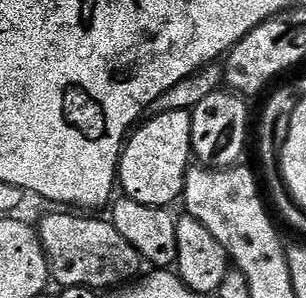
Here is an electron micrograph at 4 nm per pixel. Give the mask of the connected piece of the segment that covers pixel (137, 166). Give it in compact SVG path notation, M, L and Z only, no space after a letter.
M187 110L166 112L162 116L148 118L143 124L137 125L131 131L120 151L120 165L118 167L118 186L123 197L134 200L138 204L147 206L171 207L172 201L179 199L184 193L184 181L193 161L192 152L192 116Z

